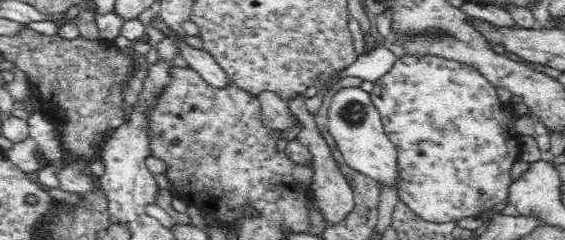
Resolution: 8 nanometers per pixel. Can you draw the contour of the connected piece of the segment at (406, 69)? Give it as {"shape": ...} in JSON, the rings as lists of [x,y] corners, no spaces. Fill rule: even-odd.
{"shape":[[[435,54],[428,55],[406,55],[406,57],[398,57],[394,67],[390,69],[388,75],[383,75],[374,82],[374,88],[367,93],[373,107],[376,108],[377,115],[380,116],[383,130],[388,139],[393,142],[396,148],[397,169],[399,181],[396,185],[398,197],[408,206],[419,218],[432,223],[455,222],[469,217],[476,217],[482,213],[492,211],[493,207],[498,204],[504,206],[509,203],[508,187],[514,183],[510,176],[510,171],[515,163],[514,159],[520,155],[524,155],[523,147],[512,143],[512,125],[514,118],[508,111],[508,107],[504,107],[499,99],[496,87],[492,85],[480,72],[472,68],[470,65],[459,63],[458,61],[448,60]]]}

